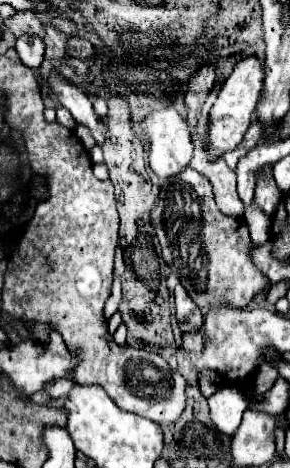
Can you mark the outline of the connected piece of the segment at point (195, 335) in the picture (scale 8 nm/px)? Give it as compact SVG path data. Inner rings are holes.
M201 330L183 332L183 346L185 346L189 352L201 354L201 346L203 346L203 332L201 332Z

